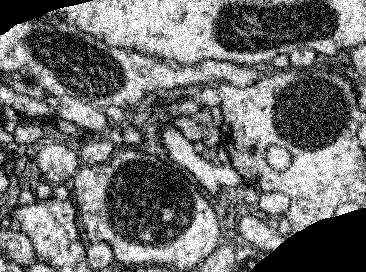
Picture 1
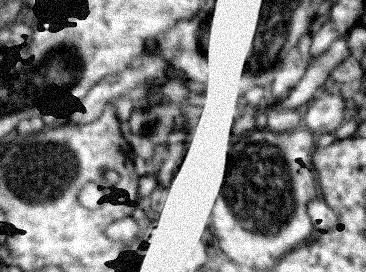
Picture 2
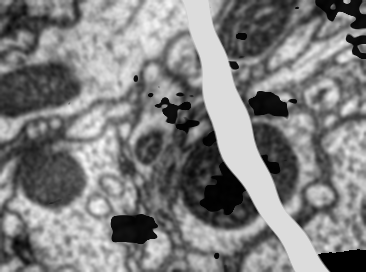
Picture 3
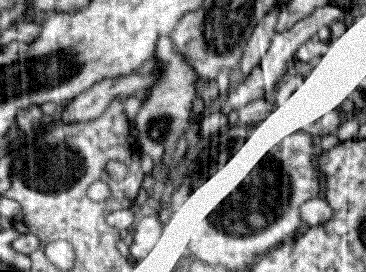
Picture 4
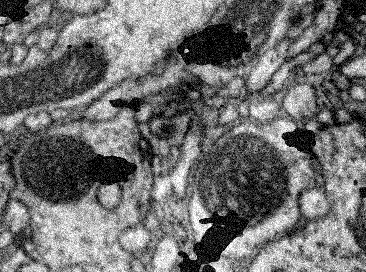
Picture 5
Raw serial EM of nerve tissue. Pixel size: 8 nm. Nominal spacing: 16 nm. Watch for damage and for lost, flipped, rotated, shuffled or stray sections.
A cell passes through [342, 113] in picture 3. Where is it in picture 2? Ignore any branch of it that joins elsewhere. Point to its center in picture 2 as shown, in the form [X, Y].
[346, 131]

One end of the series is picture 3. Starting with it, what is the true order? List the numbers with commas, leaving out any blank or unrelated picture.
3, 4, 2, 5, 1

